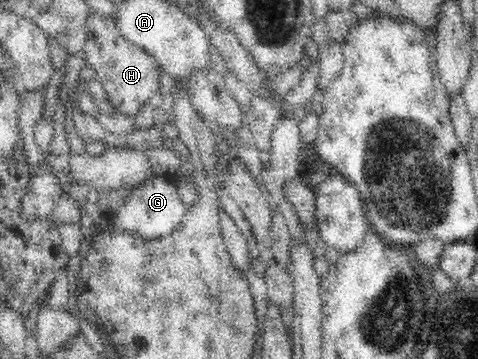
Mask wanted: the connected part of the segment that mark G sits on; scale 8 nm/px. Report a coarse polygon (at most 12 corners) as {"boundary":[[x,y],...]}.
{"boundary":[[171,176],[132,190],[114,224],[145,240],[178,229],[187,206]]}

